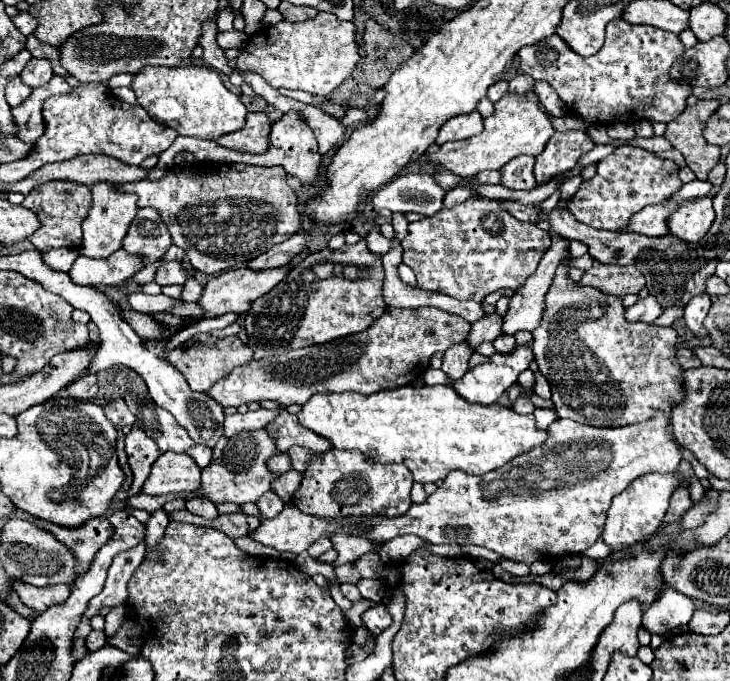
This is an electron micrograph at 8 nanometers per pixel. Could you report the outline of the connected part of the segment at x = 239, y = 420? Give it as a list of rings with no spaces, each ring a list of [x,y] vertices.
[[[257,409],[257,411],[247,411],[247,413],[235,413],[235,415],[225,415],[225,435],[233,437],[239,431],[251,431],[251,429],[261,429],[271,425],[271,421],[277,417],[277,413],[281,413],[279,409]]]

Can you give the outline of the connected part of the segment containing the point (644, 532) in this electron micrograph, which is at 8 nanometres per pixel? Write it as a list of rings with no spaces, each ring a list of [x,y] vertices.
[[[649,473],[637,477],[625,491],[621,491],[607,513],[607,523],[603,529],[603,541],[615,551],[621,549],[623,545],[631,545],[635,541],[643,541],[651,533],[655,533],[665,517],[665,511],[669,507],[669,497],[677,485],[677,475],[675,473]]]

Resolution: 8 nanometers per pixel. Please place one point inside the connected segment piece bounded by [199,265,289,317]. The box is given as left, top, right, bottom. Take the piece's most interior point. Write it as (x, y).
(234, 290)

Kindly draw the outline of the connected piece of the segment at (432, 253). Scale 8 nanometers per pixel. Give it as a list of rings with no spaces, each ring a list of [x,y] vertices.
[[[475,195],[453,209],[441,209],[433,217],[423,217],[421,221],[409,223],[409,235],[403,239],[401,245],[403,263],[407,263],[415,271],[419,289],[445,293],[459,301],[483,301],[487,293],[499,289],[519,289],[519,285],[523,285],[523,281],[527,281],[527,277],[535,273],[539,261],[543,259],[543,253],[551,245],[551,235],[531,223],[517,221],[499,207],[497,199]]]

